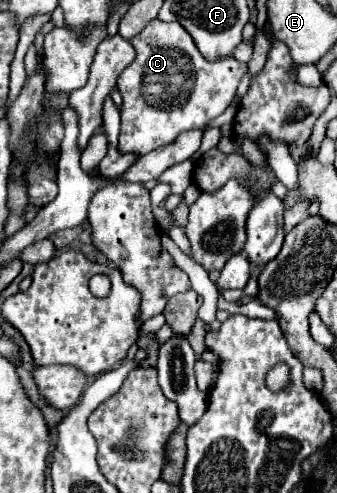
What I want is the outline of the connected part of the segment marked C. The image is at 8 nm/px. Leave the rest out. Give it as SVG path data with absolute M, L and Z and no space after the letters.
M152 20L132 40L136 60L120 74L118 90L122 94L120 152L148 154L160 144L172 144L184 130L206 130L236 96L236 88L248 66L228 56L216 62L206 60L196 48L192 36L178 22Z

